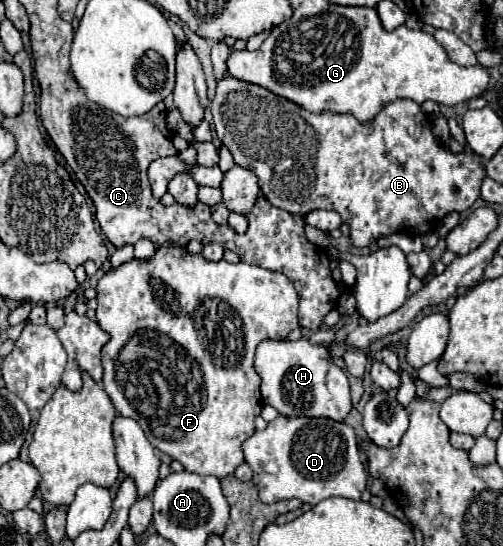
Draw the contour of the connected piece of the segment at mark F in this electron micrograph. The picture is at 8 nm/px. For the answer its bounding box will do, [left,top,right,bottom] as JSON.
[95,242,299,478]

